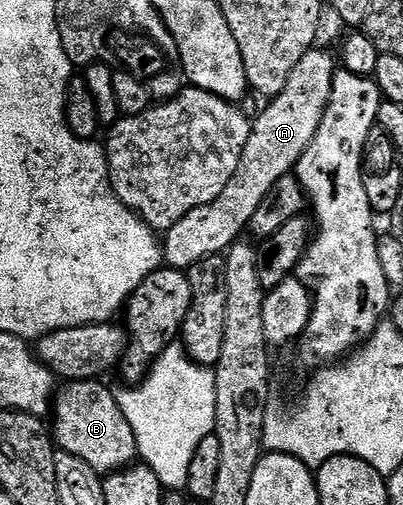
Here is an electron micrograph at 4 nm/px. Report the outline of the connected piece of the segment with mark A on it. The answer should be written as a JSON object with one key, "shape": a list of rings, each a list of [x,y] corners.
{"shape":[[[320,46],[309,48],[308,53],[294,66],[282,94],[271,97],[268,104],[260,112],[260,117],[252,120],[252,133],[246,142],[246,150],[242,150],[242,158],[238,162],[238,170],[234,170],[234,178],[226,182],[226,190],[214,198],[206,206],[198,206],[198,210],[190,210],[186,218],[182,218],[173,228],[169,228],[162,240],[162,260],[167,267],[187,270],[194,262],[211,260],[227,253],[228,249],[245,235],[250,218],[254,218],[254,210],[258,210],[258,202],[270,194],[270,186],[278,182],[278,178],[289,175],[295,169],[302,154],[314,142],[314,134],[318,134],[318,126],[328,108],[332,83],[338,71],[338,60],[335,55],[323,52]]]}

